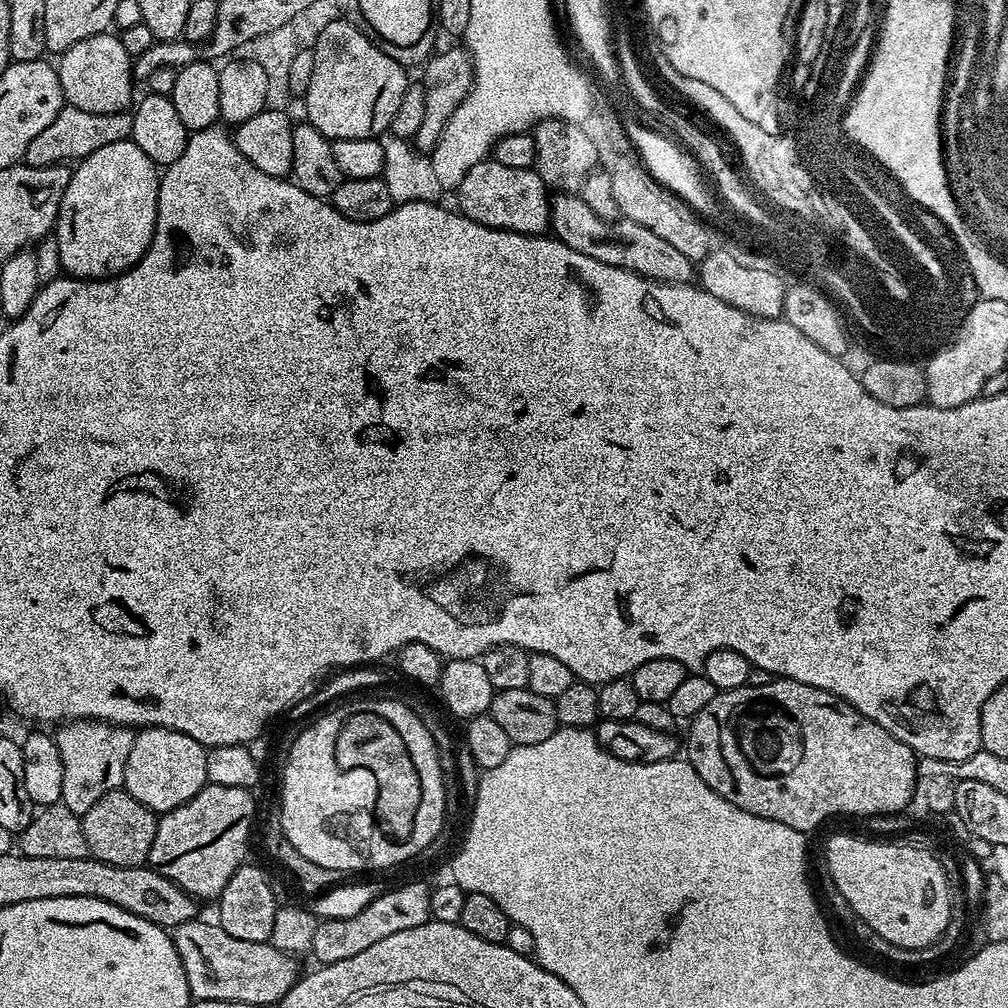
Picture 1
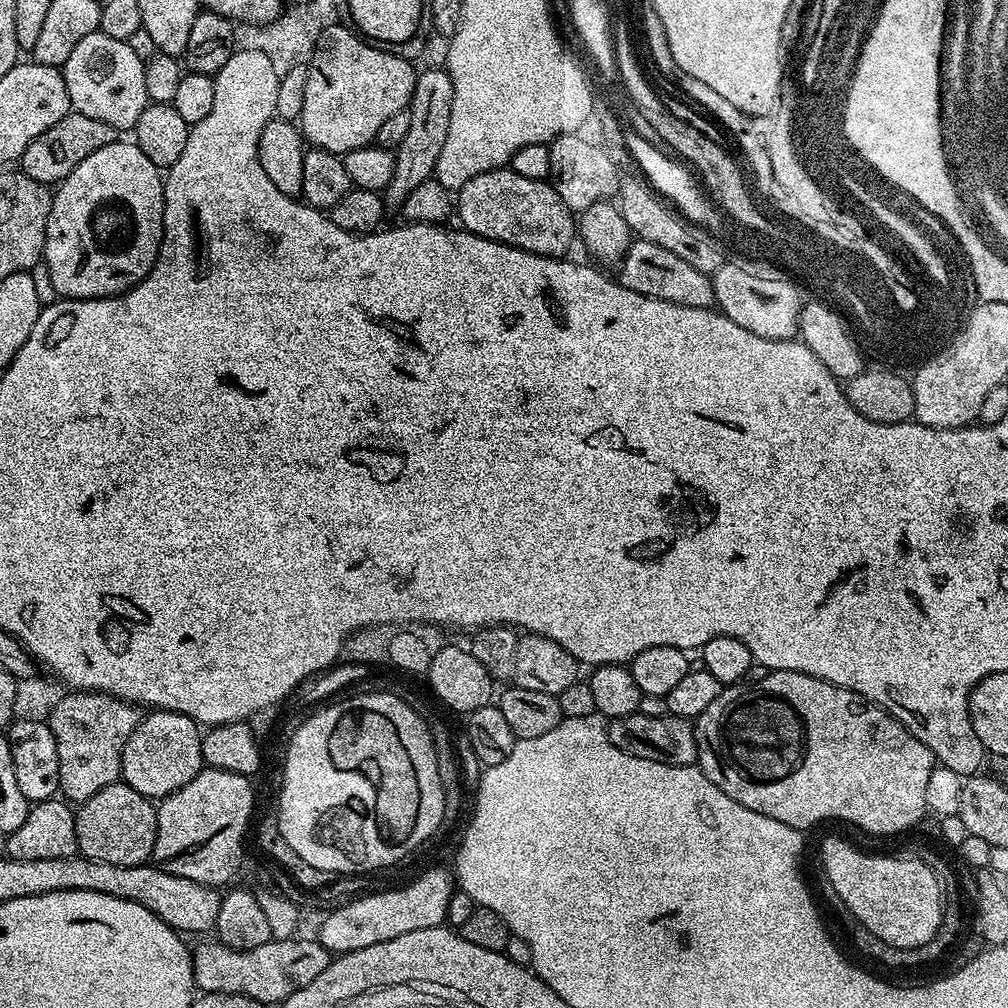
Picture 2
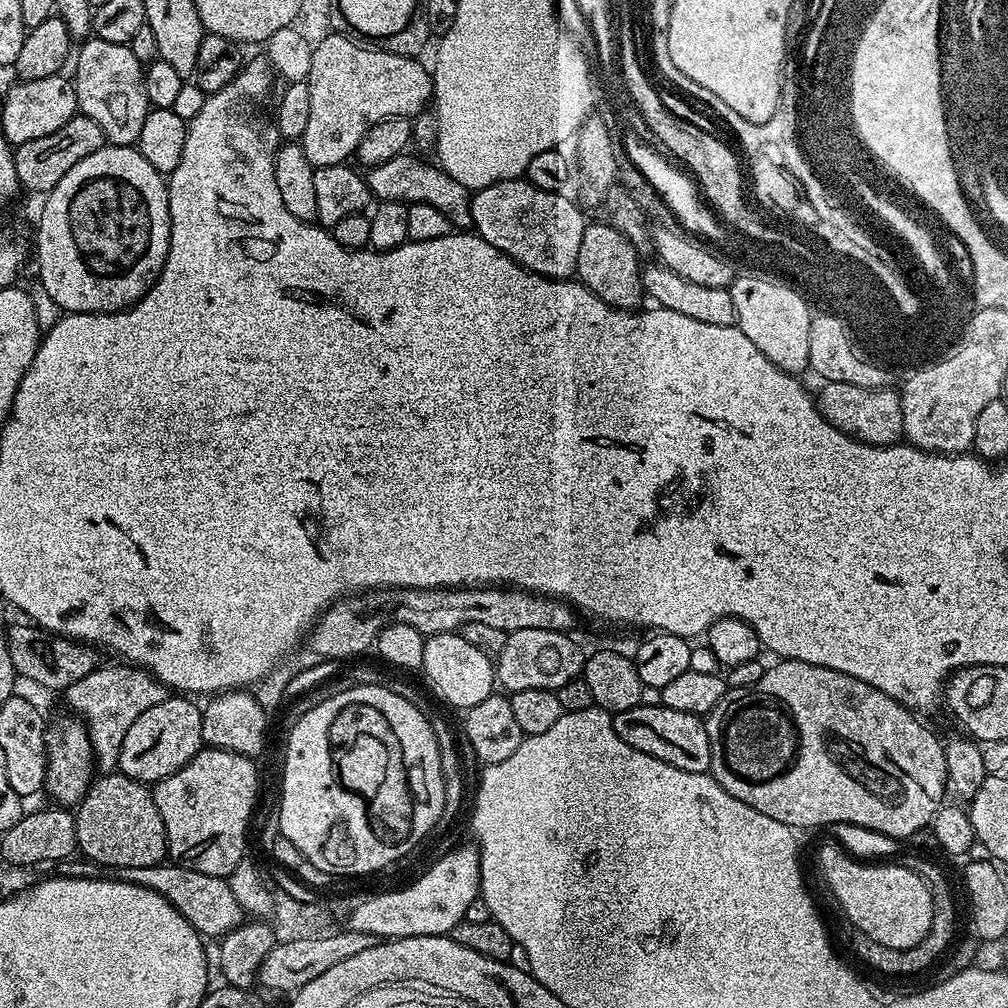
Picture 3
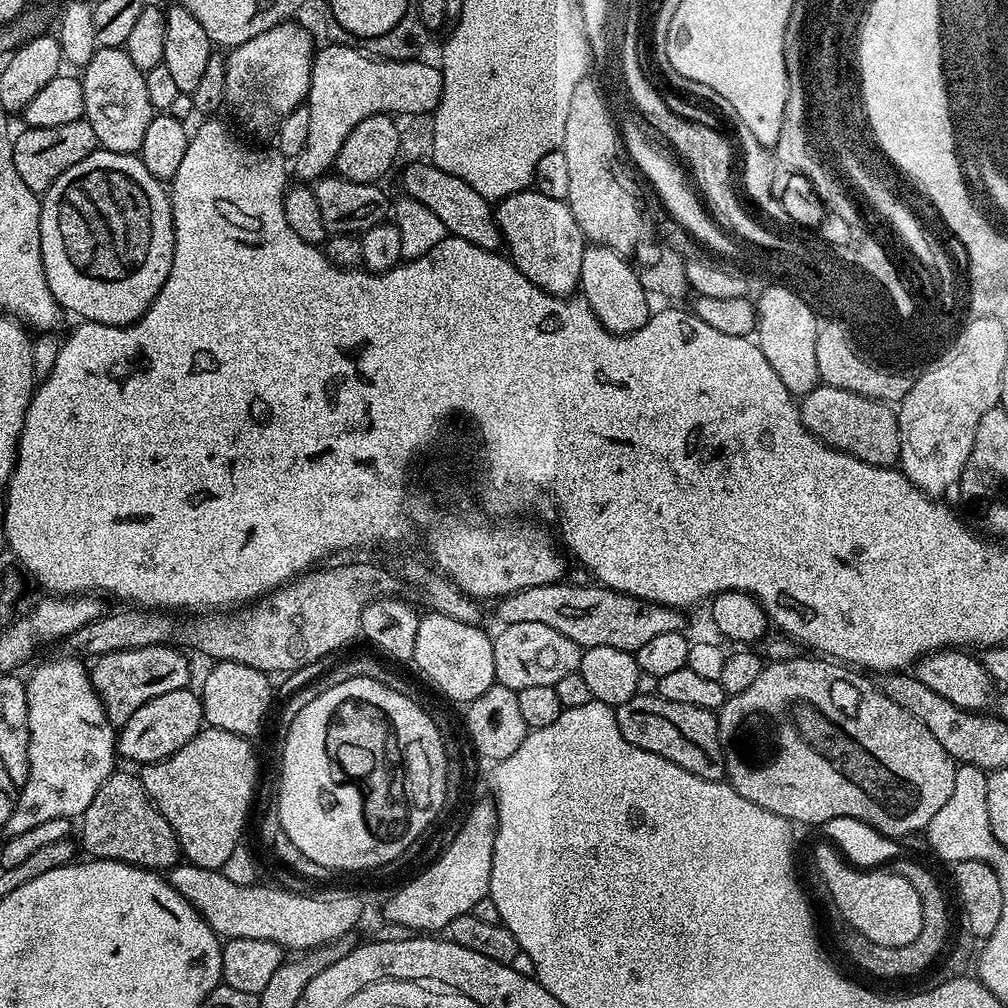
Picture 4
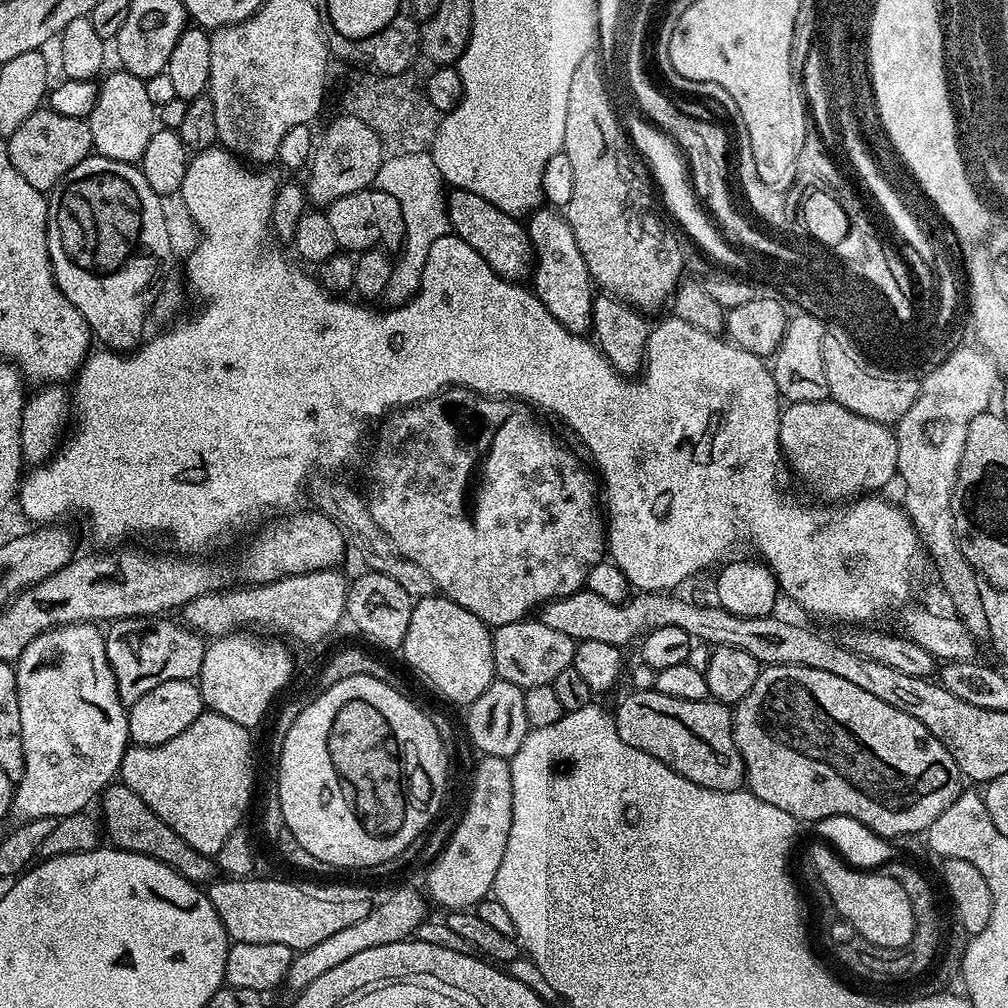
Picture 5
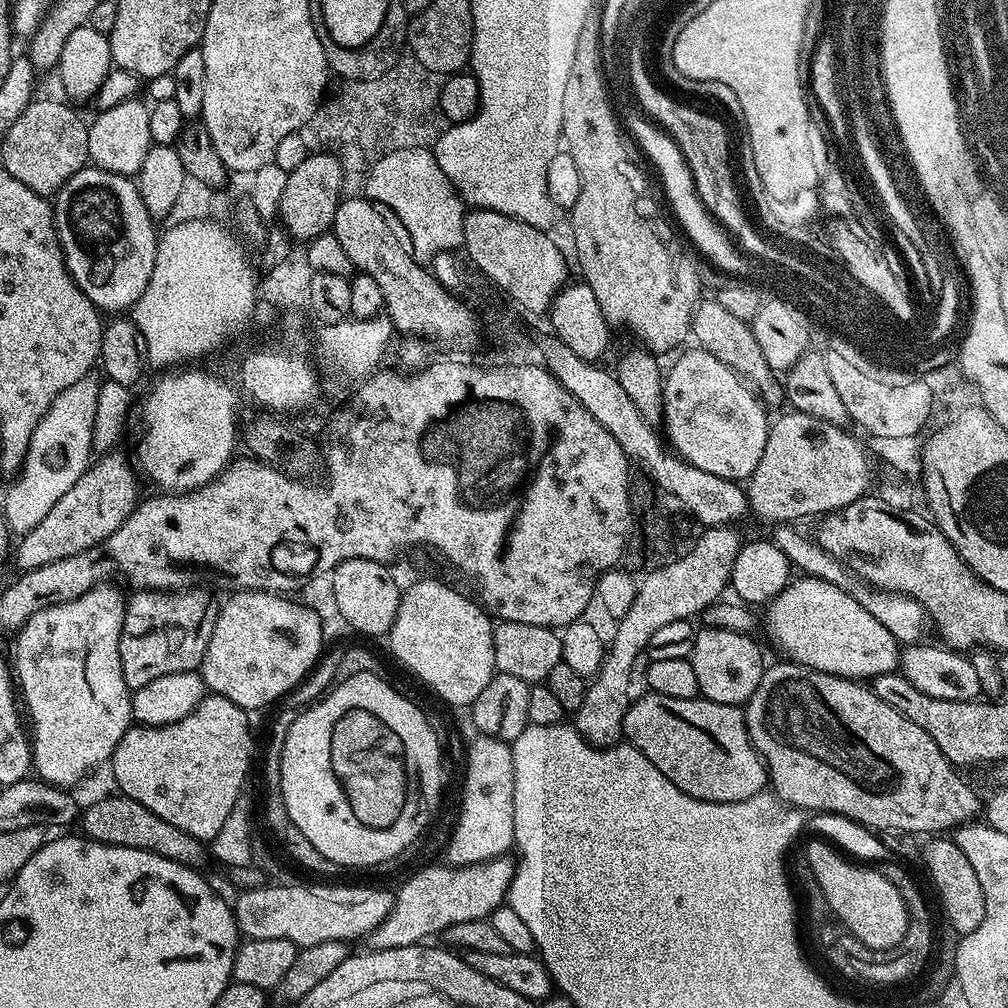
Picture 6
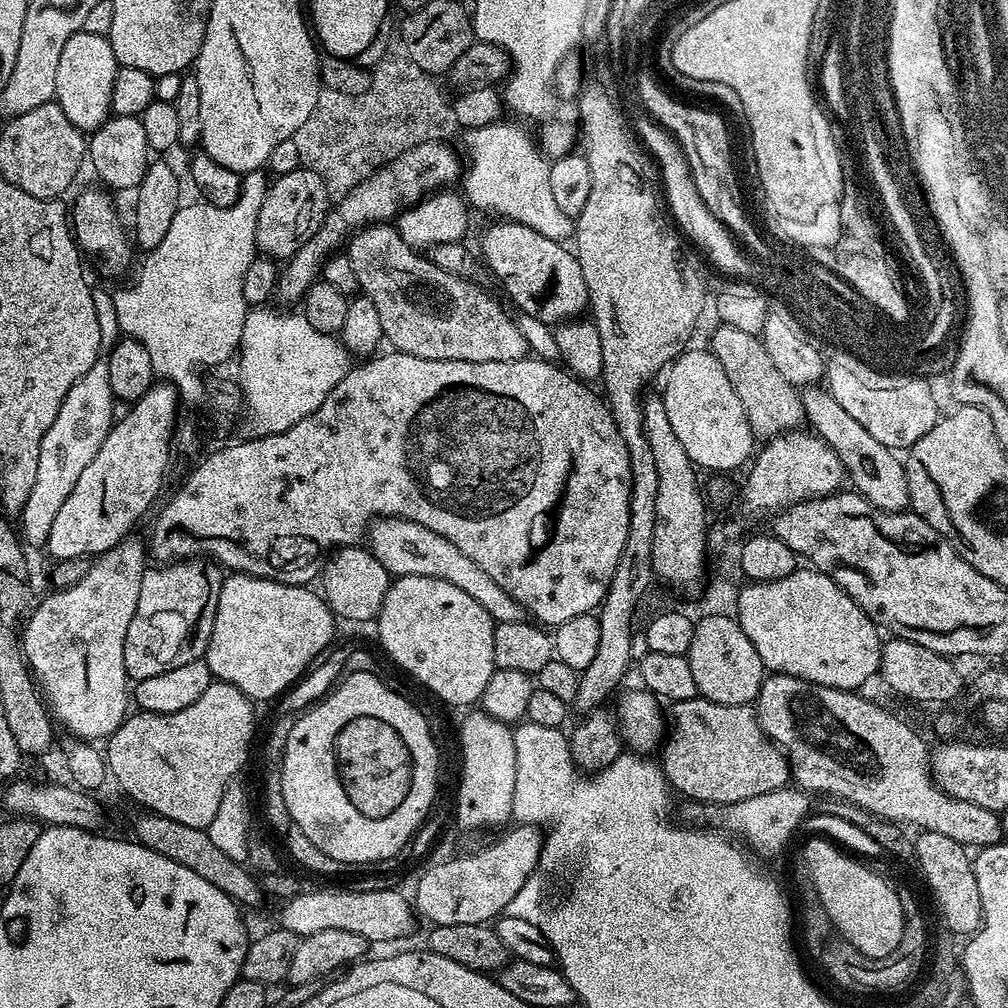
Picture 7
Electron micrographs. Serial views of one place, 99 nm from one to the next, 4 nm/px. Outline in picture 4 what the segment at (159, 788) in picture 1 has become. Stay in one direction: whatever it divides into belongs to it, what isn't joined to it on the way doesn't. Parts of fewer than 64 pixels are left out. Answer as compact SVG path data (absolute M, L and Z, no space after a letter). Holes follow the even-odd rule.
M191 687L182 690L170 690L170 694L158 694L158 698L150 698L130 718L125 724L119 725L116 737L116 751L121 757L133 760L136 766L153 764L159 760L164 760L170 754L182 750L190 738L194 738L200 733L200 729L205 727L204 707L199 695Z

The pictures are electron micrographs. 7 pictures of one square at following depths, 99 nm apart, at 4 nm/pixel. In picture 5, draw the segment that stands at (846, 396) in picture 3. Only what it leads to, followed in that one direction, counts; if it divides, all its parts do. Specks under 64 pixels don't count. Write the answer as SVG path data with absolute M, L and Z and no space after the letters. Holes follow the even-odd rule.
M831 398L827 400L819 400L818 402L798 402L797 404L789 403L787 407L780 413L780 450L783 459L790 467L796 471L796 476L805 484L806 487L812 488L812 492L816 496L825 496L828 502L844 502L849 498L859 498L865 494L876 494L887 486L891 480L897 479L898 473L898 442L896 441L896 433L887 424L879 424L870 418L862 418L862 414L854 414L854 410L846 410L846 406L842 406L838 401Z

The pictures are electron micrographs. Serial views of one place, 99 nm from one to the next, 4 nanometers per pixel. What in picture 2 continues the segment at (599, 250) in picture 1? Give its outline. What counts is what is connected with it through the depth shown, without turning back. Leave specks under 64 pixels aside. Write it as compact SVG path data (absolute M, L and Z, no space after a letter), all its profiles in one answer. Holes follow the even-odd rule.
M633 239L624 259L619 261L619 268L620 283L650 298L695 308L711 308L716 299L711 275L694 270L694 266L688 265L683 258L677 258L670 250L665 250L663 246L658 246L654 242Z

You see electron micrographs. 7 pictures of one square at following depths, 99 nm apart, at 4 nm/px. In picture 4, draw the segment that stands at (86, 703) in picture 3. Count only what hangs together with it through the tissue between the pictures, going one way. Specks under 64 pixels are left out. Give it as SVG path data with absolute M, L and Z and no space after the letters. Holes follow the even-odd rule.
M155 644L95 657L93 664L96 665L90 668L92 685L100 696L109 722L113 726L125 724L130 714L134 714L138 706L150 702L150 698L158 698L158 694L170 694L170 690L189 687L192 668L183 654L179 647Z

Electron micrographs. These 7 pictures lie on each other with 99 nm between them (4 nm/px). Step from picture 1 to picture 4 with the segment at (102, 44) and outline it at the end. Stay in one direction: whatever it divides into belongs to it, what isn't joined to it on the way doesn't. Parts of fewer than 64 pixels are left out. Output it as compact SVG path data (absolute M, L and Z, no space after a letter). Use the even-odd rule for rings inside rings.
M97 48L90 62L83 65L82 79L86 98L84 114L90 126L94 126L97 145L105 152L139 153L146 126L150 126L154 115L144 73L130 62L124 48Z

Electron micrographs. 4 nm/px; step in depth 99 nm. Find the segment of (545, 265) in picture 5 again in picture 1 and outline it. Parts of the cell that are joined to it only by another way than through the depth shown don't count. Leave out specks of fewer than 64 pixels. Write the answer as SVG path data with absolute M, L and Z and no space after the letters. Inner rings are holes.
M491 158L478 162L466 170L466 178L460 183L459 211L487 228L501 228L527 236L539 236L550 228L550 189L532 168L513 170Z

